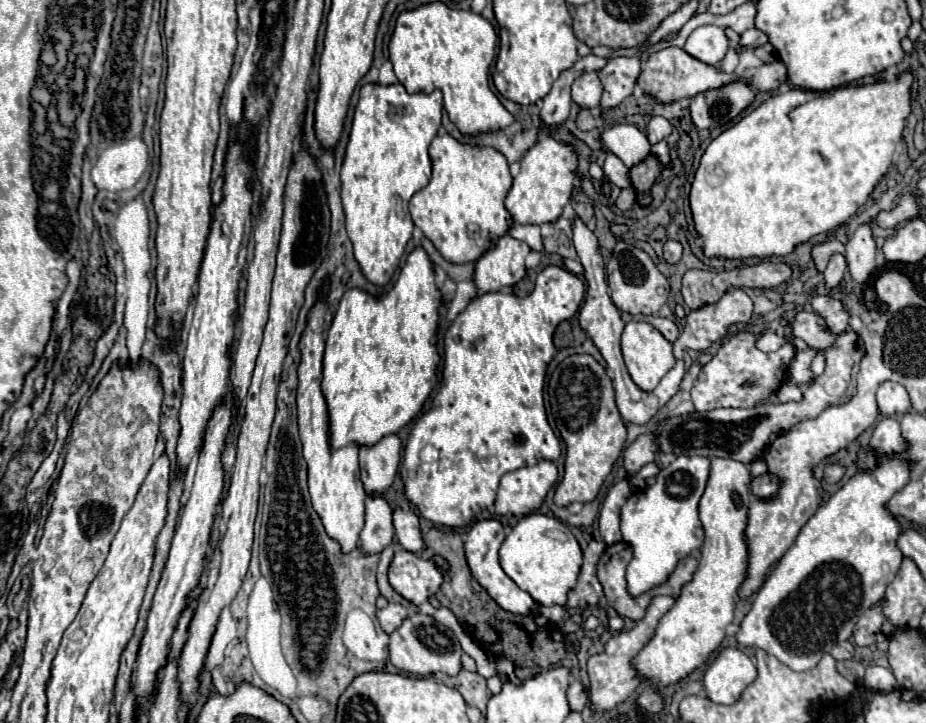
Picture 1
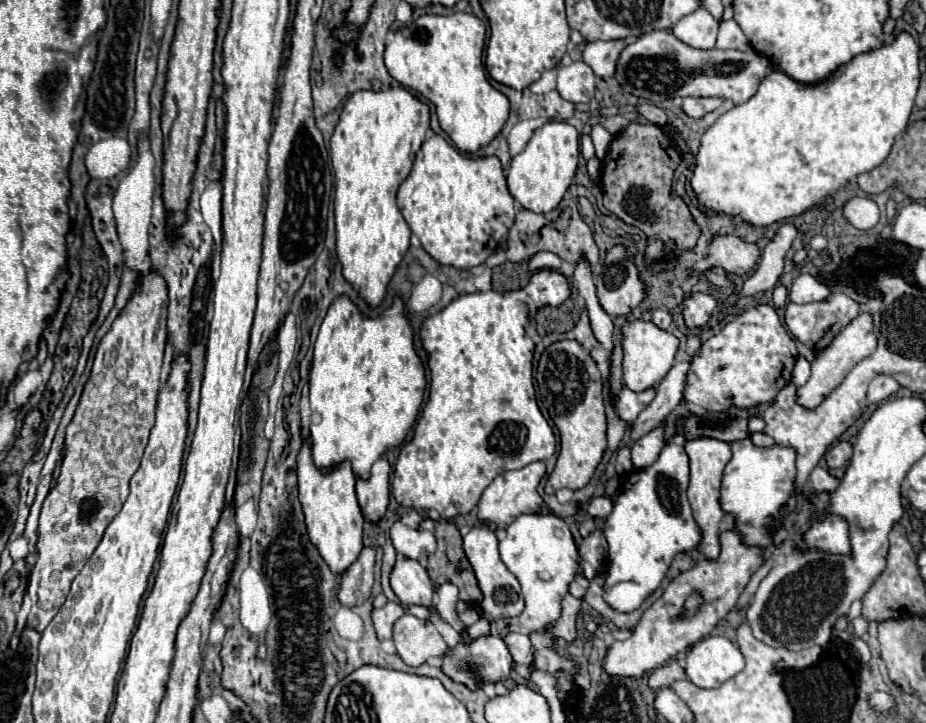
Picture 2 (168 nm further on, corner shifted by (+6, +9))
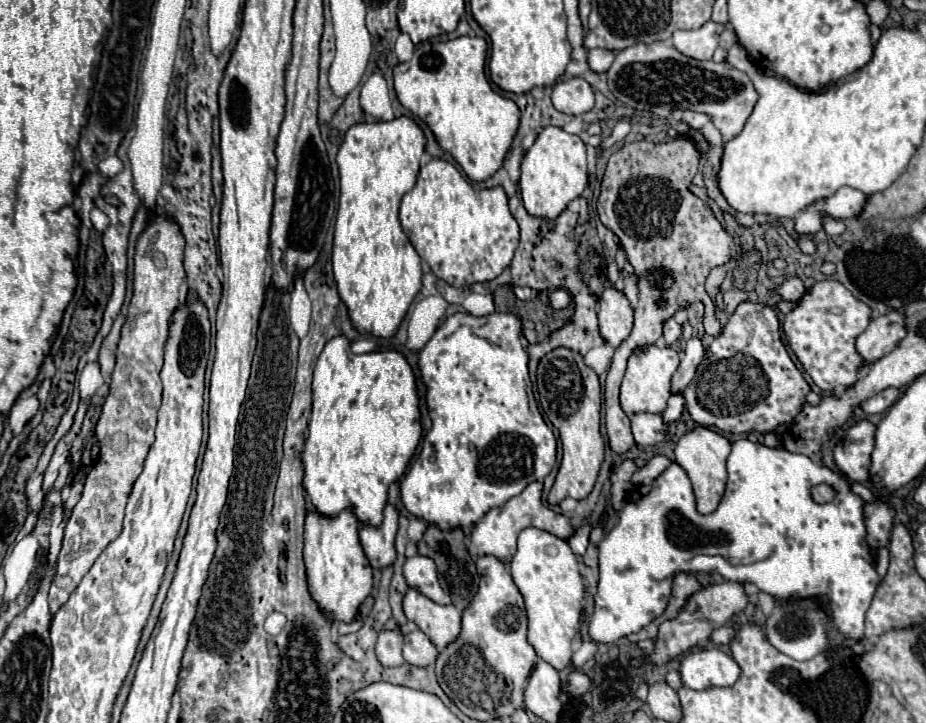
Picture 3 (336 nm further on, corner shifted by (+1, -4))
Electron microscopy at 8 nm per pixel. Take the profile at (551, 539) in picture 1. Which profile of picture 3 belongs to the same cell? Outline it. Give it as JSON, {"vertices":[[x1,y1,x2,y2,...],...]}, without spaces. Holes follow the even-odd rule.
{"vertices":[[525,528,519,534,517,552,511,560,511,576,525,598,529,616,527,640,537,656,555,670,565,670,572,657,572,642,581,630,581,613,585,586,579,574,579,562,567,540,557,538,539,528]]}

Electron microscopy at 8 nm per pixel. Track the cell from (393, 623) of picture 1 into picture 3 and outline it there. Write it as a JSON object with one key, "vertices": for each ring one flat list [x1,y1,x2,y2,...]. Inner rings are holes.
{"vertices":[[399,624,393,630,383,628,379,632,375,650,377,650,377,658,383,666,401,666,403,664,401,648,403,648,403,634,401,634]]}

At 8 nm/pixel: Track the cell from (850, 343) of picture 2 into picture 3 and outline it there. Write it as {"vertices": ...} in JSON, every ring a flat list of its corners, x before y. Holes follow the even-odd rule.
{"vertices":[[891,312,887,316,871,320,867,330,857,338,855,348,857,354,865,360,865,364,873,364,879,358,887,356,903,336,905,336,903,314]]}

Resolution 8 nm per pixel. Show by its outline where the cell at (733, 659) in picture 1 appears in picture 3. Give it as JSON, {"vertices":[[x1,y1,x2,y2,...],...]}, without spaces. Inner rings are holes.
{"vertices":[[719,648,695,650,681,660,681,680,691,690,733,686,739,676,739,664]]}

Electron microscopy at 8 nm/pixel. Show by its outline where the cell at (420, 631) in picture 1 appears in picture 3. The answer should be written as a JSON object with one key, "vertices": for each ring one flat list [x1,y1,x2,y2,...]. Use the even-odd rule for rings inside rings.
{"vertices":[[421,630,409,632,405,634,405,644,403,644,403,658,407,664,411,666,433,666,437,660,437,648,435,644,429,640,427,634,423,634]]}

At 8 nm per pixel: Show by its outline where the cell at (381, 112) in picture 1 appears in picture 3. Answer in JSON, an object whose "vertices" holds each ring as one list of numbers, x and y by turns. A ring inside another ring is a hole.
{"vertices":[[399,116,381,122,359,122,351,126,343,138,337,152,339,176,341,176,341,196,335,222,333,240,333,272,337,280,337,290,341,300,349,308,353,326,359,332,369,332,375,336,393,336,409,304,421,288,421,258,399,222,399,202,417,180,421,156,425,152,425,134,419,124,409,116]]}

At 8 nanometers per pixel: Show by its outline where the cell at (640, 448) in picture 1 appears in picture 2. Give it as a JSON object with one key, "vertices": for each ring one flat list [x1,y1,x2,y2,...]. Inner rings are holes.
{"vertices":[[690,361,674,363,668,375,660,381,654,401,638,415,636,423,632,425,632,441,638,441,642,435,654,429,660,421,664,421,672,413,672,409,682,401,688,369,690,369]]}

